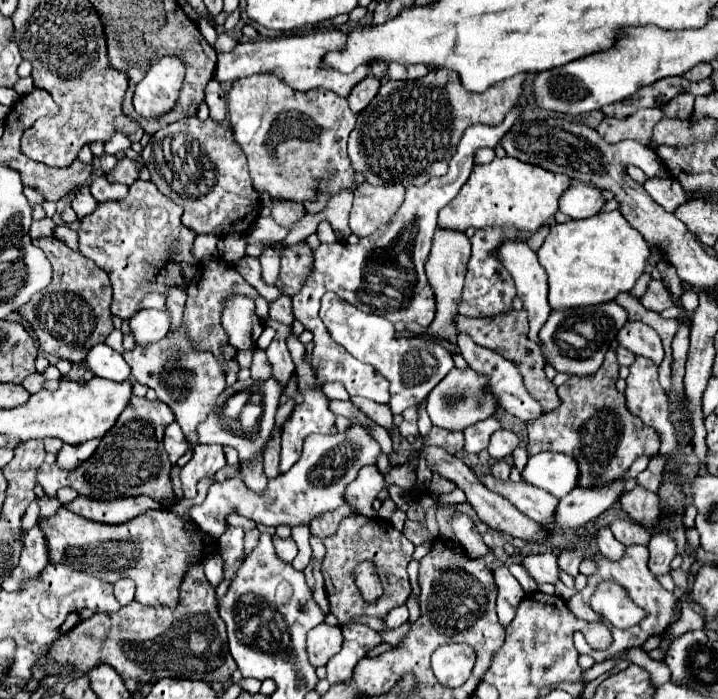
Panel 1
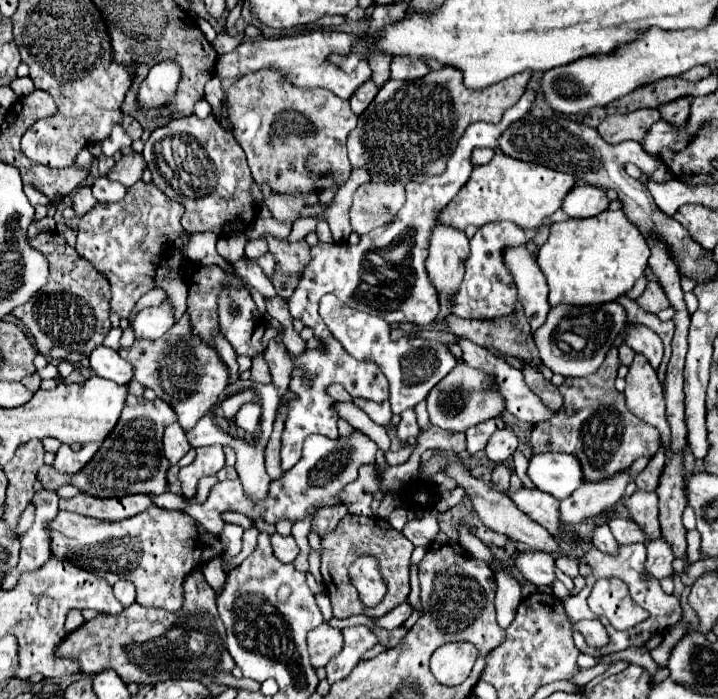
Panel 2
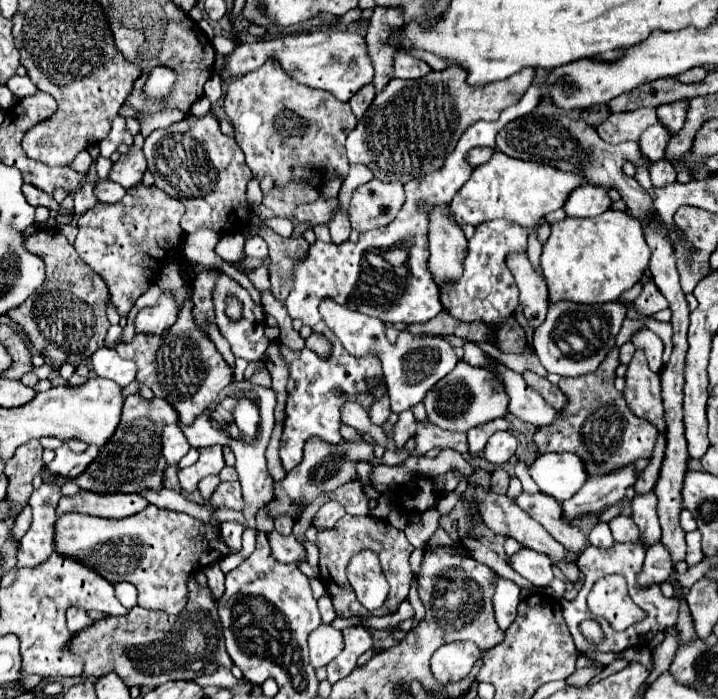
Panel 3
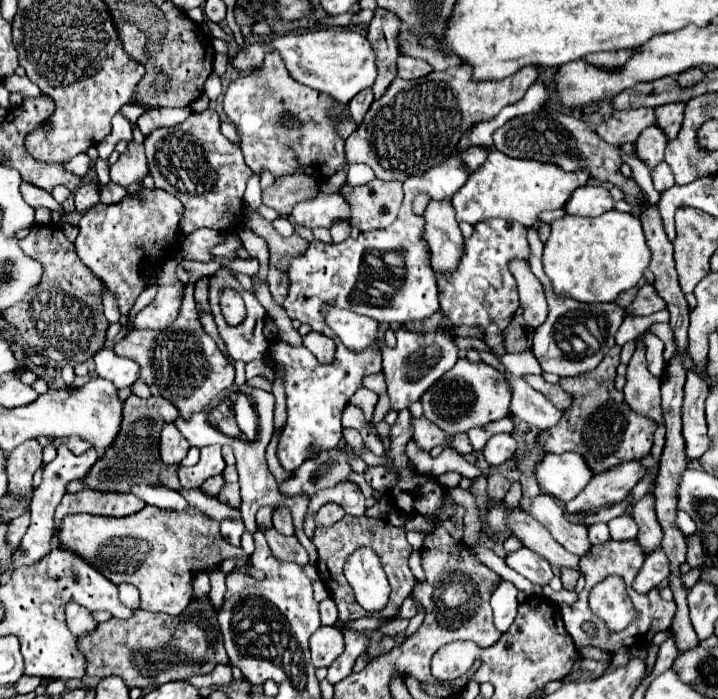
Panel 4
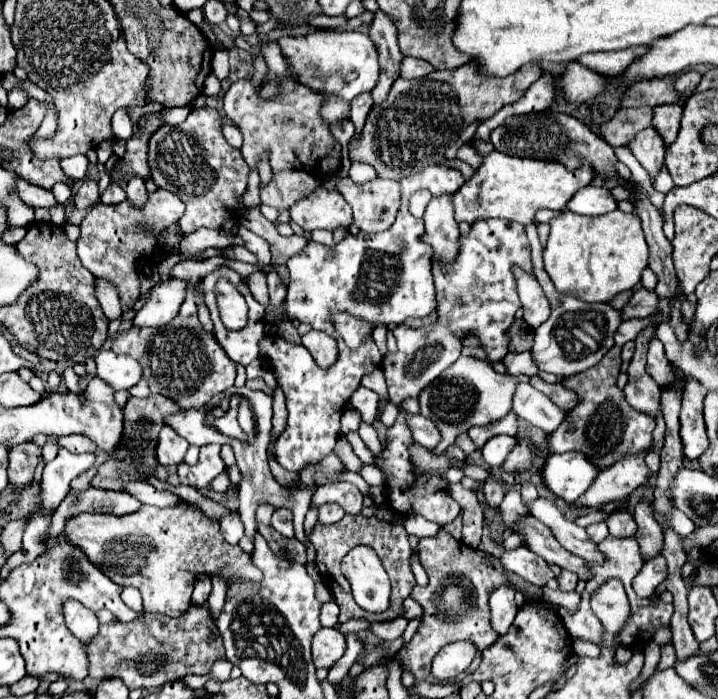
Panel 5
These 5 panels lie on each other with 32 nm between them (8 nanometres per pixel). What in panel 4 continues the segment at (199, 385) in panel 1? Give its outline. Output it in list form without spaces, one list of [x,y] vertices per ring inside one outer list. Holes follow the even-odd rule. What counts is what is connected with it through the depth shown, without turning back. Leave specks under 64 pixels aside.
[[[188,284],[180,314],[166,332],[168,334],[134,328],[114,344],[114,352],[136,360],[140,364],[140,380],[150,386],[152,394],[164,396],[176,404],[182,416],[190,416],[192,412],[200,412],[200,408],[210,404],[214,396],[234,384],[234,364],[228,362],[202,328],[194,302],[194,284]]]

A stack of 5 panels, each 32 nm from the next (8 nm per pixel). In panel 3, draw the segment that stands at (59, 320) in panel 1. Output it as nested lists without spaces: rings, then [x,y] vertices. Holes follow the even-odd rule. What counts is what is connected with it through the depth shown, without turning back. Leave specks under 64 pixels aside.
[[[56,226],[36,228],[34,234],[24,238],[24,248],[44,260],[46,280],[40,290],[28,296],[20,306],[12,308],[6,316],[20,326],[20,332],[38,354],[56,362],[68,360],[68,364],[74,366],[88,360],[98,348],[104,346],[104,338],[110,328],[106,318],[108,288],[104,280],[100,280],[100,276],[96,276],[96,272],[92,272],[80,256],[76,256],[74,246]]]

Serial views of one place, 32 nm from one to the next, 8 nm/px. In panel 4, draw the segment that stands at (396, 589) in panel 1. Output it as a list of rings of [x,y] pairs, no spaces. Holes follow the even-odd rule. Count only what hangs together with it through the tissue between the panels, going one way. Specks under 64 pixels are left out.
[[[348,516],[348,524],[334,524],[334,526],[318,526],[314,530],[314,538],[312,538],[314,546],[318,548],[318,572],[320,572],[320,578],[324,582],[324,586],[328,588],[332,600],[336,602],[338,606],[338,612],[340,612],[340,620],[342,622],[348,622],[348,620],[354,620],[354,618],[362,618],[362,616],[370,616],[370,618],[380,618],[380,620],[388,620],[386,616],[396,616],[400,612],[400,606],[402,602],[410,596],[414,584],[416,584],[416,578],[414,574],[410,572],[410,566],[408,566],[408,558],[410,558],[410,552],[412,552],[412,546],[408,544],[406,540],[406,530],[404,528],[398,528],[398,526],[392,526],[390,522],[382,520],[382,518],[366,518],[366,516]],[[360,546],[370,546],[382,560],[382,566],[386,570],[386,576],[390,580],[390,586],[392,586],[392,594],[390,594],[390,602],[388,602],[388,608],[384,608],[384,612],[364,612],[354,596],[352,596],[352,588],[350,584],[346,582],[344,578],[344,572],[342,572],[342,566],[344,566],[344,560],[346,556],[350,556],[350,552],[354,552],[356,548]]]

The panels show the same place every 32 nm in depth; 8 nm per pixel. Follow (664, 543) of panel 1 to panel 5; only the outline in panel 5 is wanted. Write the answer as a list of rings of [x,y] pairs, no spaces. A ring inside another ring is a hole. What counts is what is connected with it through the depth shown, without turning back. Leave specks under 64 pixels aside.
[[[656,556],[644,562],[642,570],[632,580],[632,588],[640,598],[650,598],[656,592],[656,588],[666,580],[666,576],[668,576],[666,560],[662,556]]]

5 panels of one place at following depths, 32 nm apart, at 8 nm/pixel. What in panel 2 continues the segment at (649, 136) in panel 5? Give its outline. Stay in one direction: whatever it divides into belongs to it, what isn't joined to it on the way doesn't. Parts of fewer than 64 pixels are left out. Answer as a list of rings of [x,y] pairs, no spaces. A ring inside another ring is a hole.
[[[658,120],[658,122],[646,132],[646,136],[644,136],[644,140],[642,140],[642,148],[644,148],[650,156],[660,158],[662,148],[664,148],[664,146],[670,146],[674,140],[676,140],[676,130],[670,128],[668,122]]]

